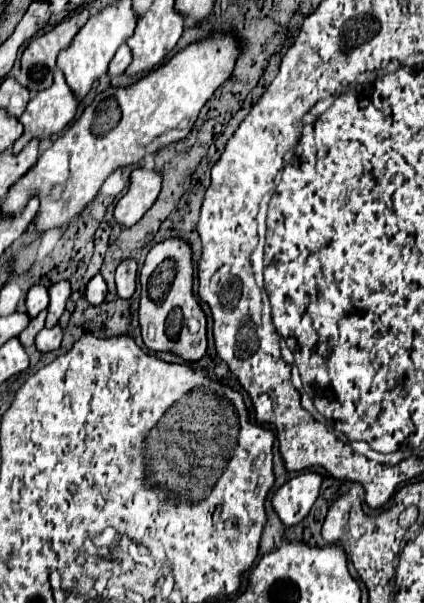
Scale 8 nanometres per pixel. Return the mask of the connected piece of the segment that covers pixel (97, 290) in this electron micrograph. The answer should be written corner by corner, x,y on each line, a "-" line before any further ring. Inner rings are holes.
97,274
89,284
87,284
87,300
91,304
101,304
105,300
105,294
107,294
107,284
103,280
101,274

